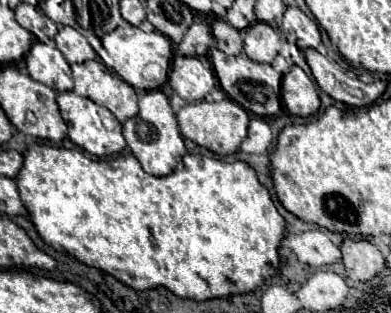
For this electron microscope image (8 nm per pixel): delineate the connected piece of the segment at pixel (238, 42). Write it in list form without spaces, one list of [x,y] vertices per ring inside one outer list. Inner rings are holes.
[[[216,20],[216,22],[212,24],[212,34],[214,34],[216,42],[218,42],[218,48],[220,48],[224,54],[236,56],[236,54],[242,52],[244,42],[242,42],[242,38],[240,38],[240,32],[238,32],[234,26],[230,26],[228,22]]]

